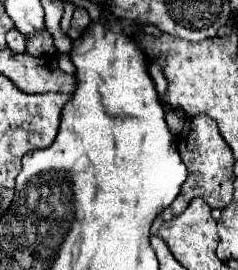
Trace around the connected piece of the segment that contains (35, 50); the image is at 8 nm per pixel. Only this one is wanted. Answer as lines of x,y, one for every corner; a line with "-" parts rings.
45,30
45,34
27,38
27,52
29,52
31,56
55,54
55,46
53,46
53,38
51,38
51,34

